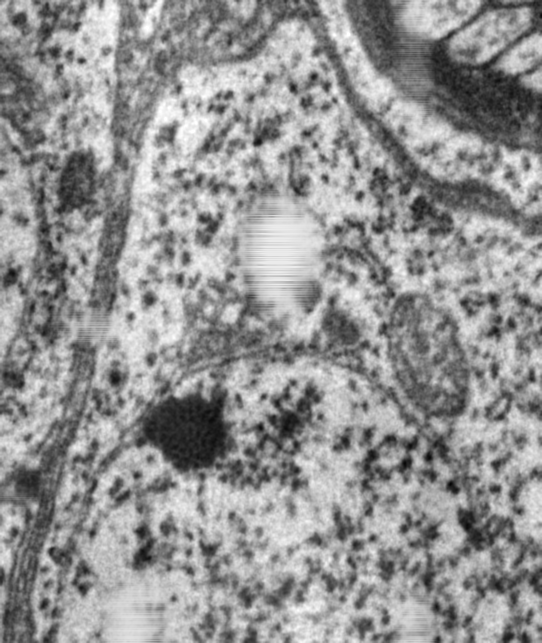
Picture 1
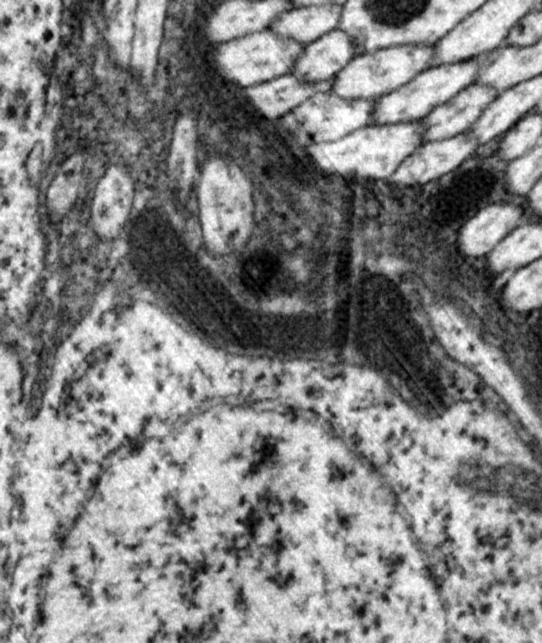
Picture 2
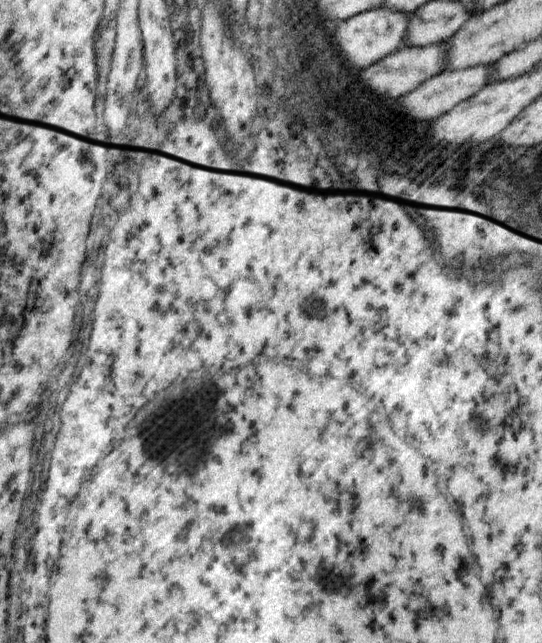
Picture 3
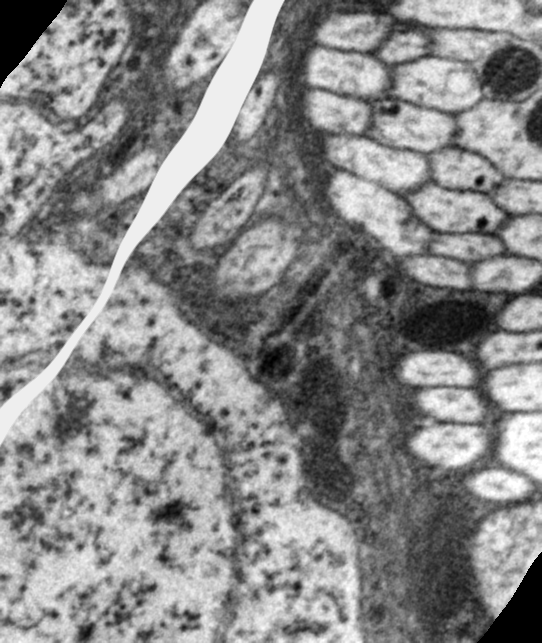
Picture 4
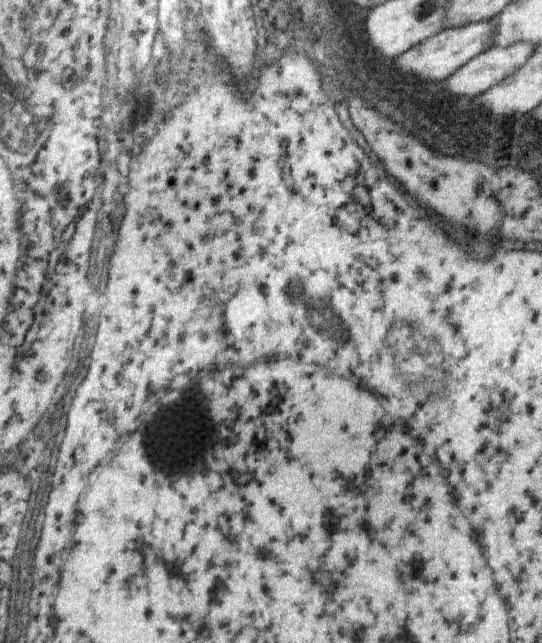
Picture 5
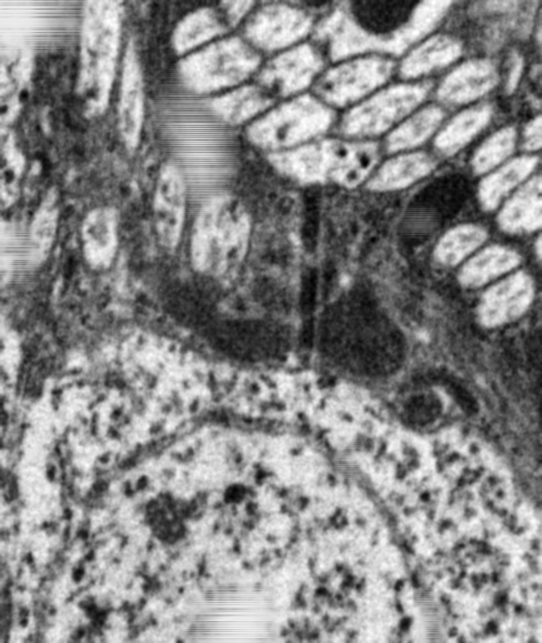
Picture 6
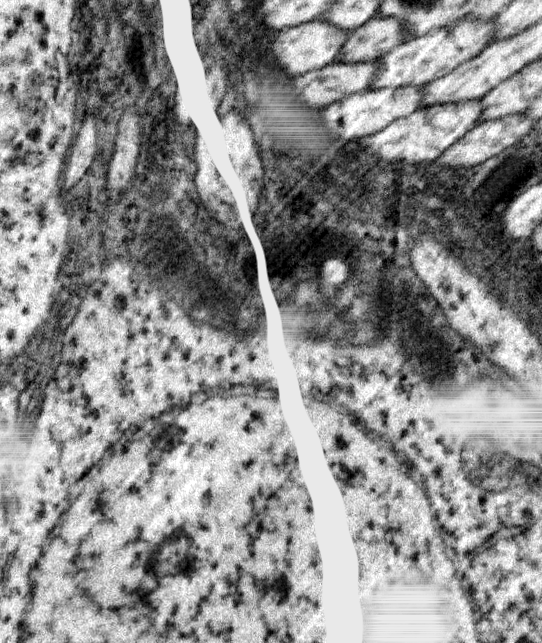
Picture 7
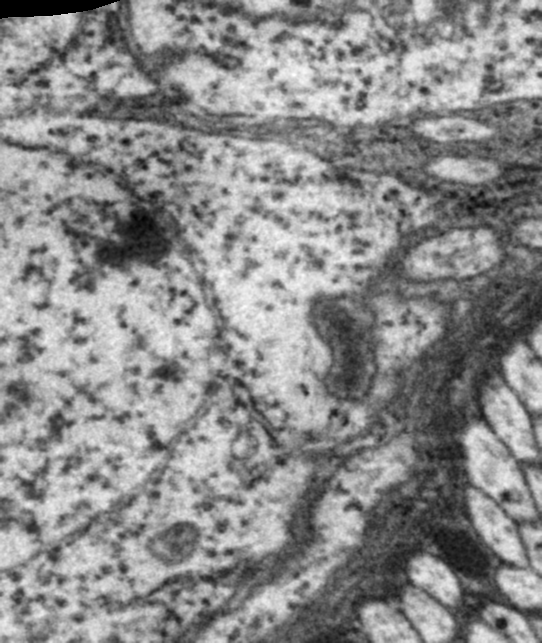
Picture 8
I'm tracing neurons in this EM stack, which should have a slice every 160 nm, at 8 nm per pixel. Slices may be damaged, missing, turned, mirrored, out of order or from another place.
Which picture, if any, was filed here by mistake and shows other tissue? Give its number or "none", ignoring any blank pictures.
none

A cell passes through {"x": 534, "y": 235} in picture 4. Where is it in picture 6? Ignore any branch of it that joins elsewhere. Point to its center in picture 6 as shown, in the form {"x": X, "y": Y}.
{"x": 477, "y": 76}

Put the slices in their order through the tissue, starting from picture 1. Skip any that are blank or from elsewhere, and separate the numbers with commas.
1, 5, 3, 8, 7, 2, 6, 4

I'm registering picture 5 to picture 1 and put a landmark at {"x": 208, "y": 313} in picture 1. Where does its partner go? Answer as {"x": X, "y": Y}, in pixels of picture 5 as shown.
{"x": 208, "y": 313}

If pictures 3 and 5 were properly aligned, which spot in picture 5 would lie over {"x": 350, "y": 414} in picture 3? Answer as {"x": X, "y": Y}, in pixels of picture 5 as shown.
{"x": 349, "y": 420}

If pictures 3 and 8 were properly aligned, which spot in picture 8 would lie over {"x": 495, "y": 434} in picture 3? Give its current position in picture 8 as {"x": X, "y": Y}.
{"x": 181, "y": 558}

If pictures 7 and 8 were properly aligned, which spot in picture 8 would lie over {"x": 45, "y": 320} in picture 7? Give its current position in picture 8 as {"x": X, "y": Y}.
{"x": 243, "y": 104}

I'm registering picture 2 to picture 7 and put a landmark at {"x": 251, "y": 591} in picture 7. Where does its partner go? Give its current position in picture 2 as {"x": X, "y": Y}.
{"x": 257, "y": 590}

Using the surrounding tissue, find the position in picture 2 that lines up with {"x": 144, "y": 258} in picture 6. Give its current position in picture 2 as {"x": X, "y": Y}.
{"x": 144, "y": 258}

